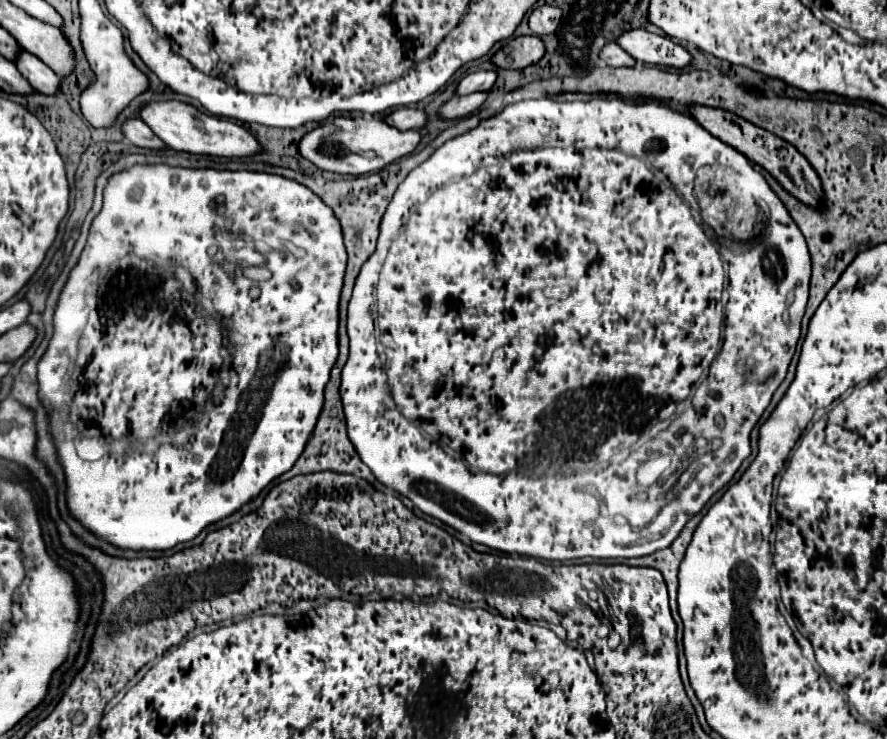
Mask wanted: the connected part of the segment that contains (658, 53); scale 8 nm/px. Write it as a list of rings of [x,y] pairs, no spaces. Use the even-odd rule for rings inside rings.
[[[628,30],[616,38],[616,44],[634,60],[644,64],[686,68],[692,56],[668,36],[658,36],[648,30]]]

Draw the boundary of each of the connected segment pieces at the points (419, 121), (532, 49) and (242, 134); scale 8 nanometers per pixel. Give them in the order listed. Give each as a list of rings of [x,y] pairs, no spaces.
[[[396,108],[392,114],[384,118],[386,124],[392,124],[400,130],[410,130],[410,128],[420,128],[426,122],[426,114],[420,108]]]
[[[520,36],[508,40],[508,46],[500,48],[492,56],[492,64],[498,68],[526,68],[536,64],[544,56],[544,44],[538,36]]]
[[[178,100],[148,102],[140,108],[140,118],[166,146],[174,150],[184,150],[192,154],[210,154],[210,156],[250,156],[260,152],[258,142],[250,136],[246,128],[216,116],[208,116],[200,112],[196,106],[186,102],[178,102]]]

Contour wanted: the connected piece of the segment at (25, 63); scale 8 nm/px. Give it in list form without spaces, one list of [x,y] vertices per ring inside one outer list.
[[[20,50],[14,60],[18,72],[32,84],[34,90],[44,94],[56,94],[60,78],[52,68],[48,68],[38,56],[30,54],[28,50]]]

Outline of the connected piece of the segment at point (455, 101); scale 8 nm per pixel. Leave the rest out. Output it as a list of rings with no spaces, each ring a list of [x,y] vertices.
[[[476,92],[476,94],[470,94],[470,96],[460,96],[460,98],[454,96],[440,110],[440,118],[444,118],[444,120],[464,118],[464,116],[476,112],[482,106],[484,100],[486,100],[486,94],[484,92]]]

